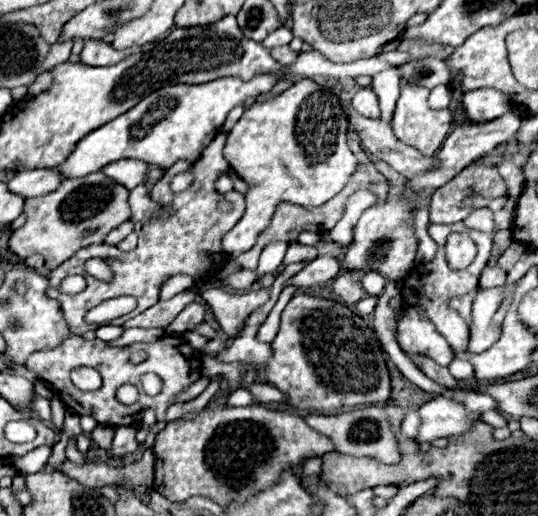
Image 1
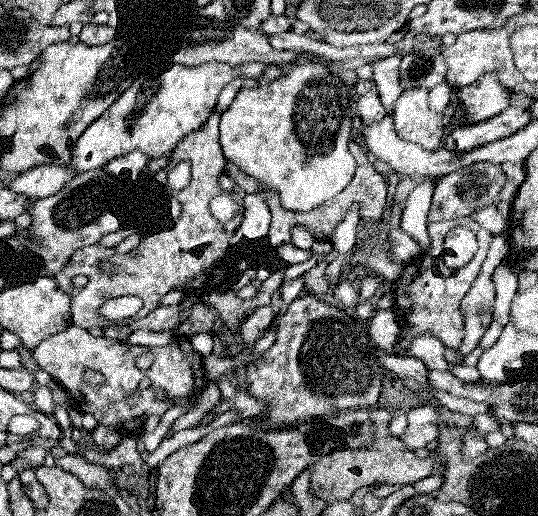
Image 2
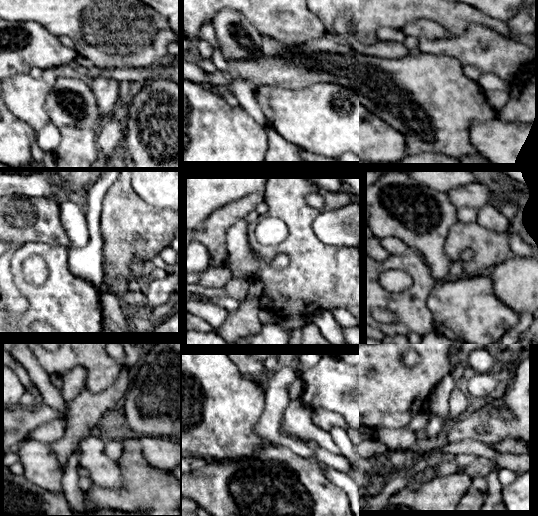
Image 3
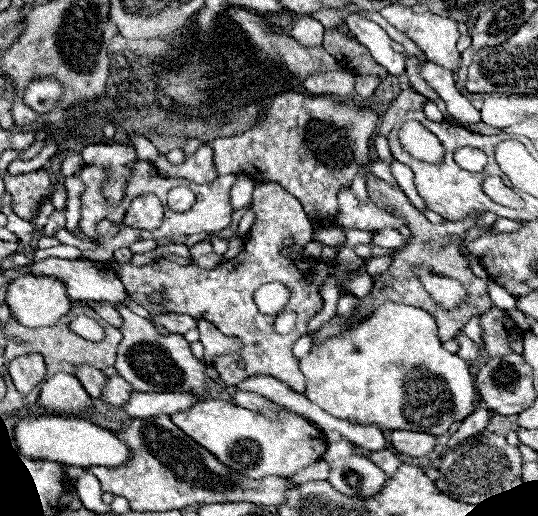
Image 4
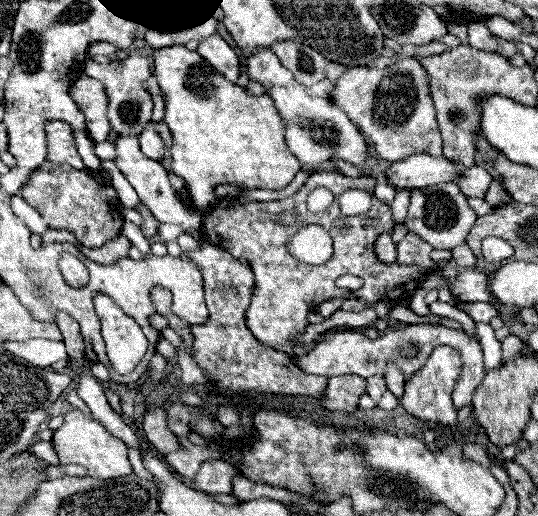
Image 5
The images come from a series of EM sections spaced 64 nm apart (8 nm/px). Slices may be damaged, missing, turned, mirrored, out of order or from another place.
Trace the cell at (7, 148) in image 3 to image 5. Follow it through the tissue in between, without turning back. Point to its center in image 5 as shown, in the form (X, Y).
(50, 39)

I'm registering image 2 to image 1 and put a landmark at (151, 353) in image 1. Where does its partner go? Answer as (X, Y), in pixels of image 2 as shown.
(159, 358)

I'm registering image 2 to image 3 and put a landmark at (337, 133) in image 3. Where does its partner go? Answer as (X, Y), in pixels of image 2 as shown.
(151, 122)

